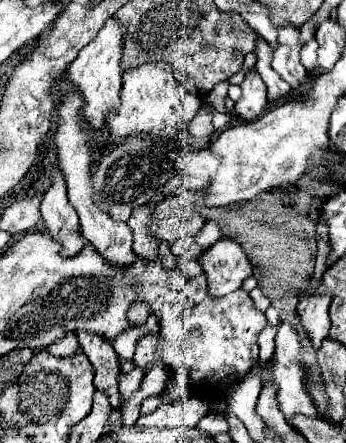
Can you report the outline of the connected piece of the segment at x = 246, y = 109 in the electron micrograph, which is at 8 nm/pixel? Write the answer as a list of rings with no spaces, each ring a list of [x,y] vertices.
[[[251,67],[241,83],[243,95],[235,103],[235,113],[243,119],[257,119],[267,105],[267,85],[255,67]]]

